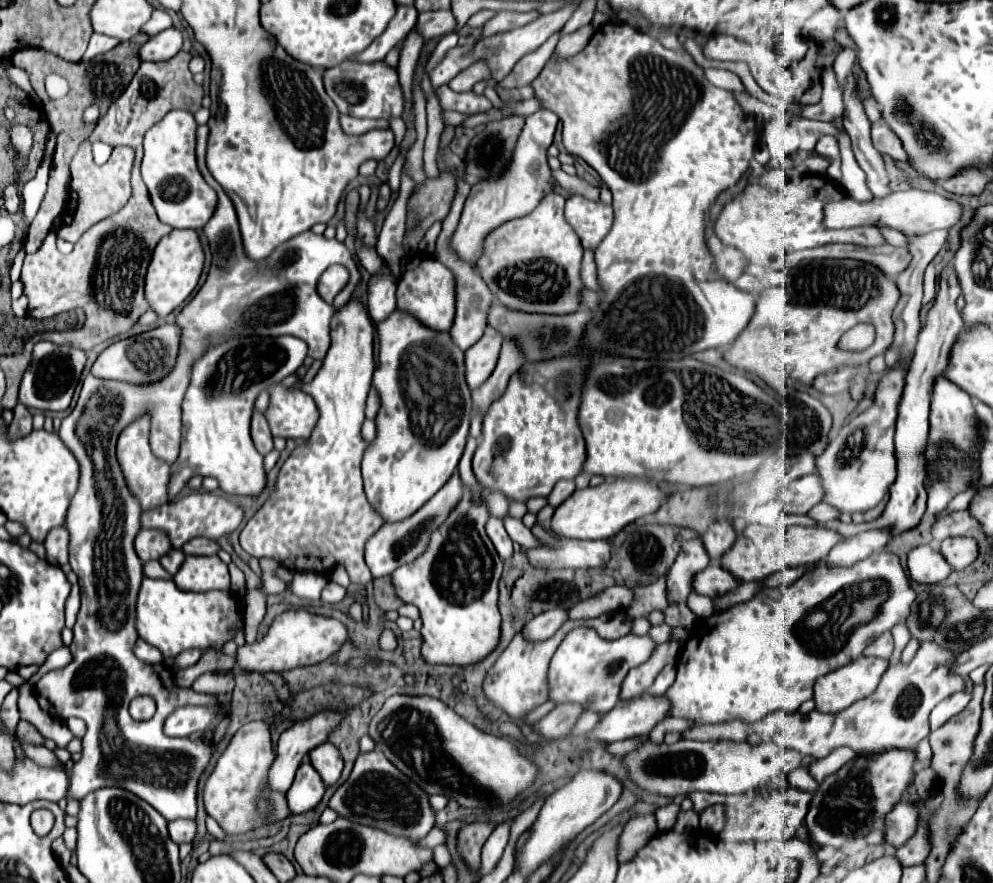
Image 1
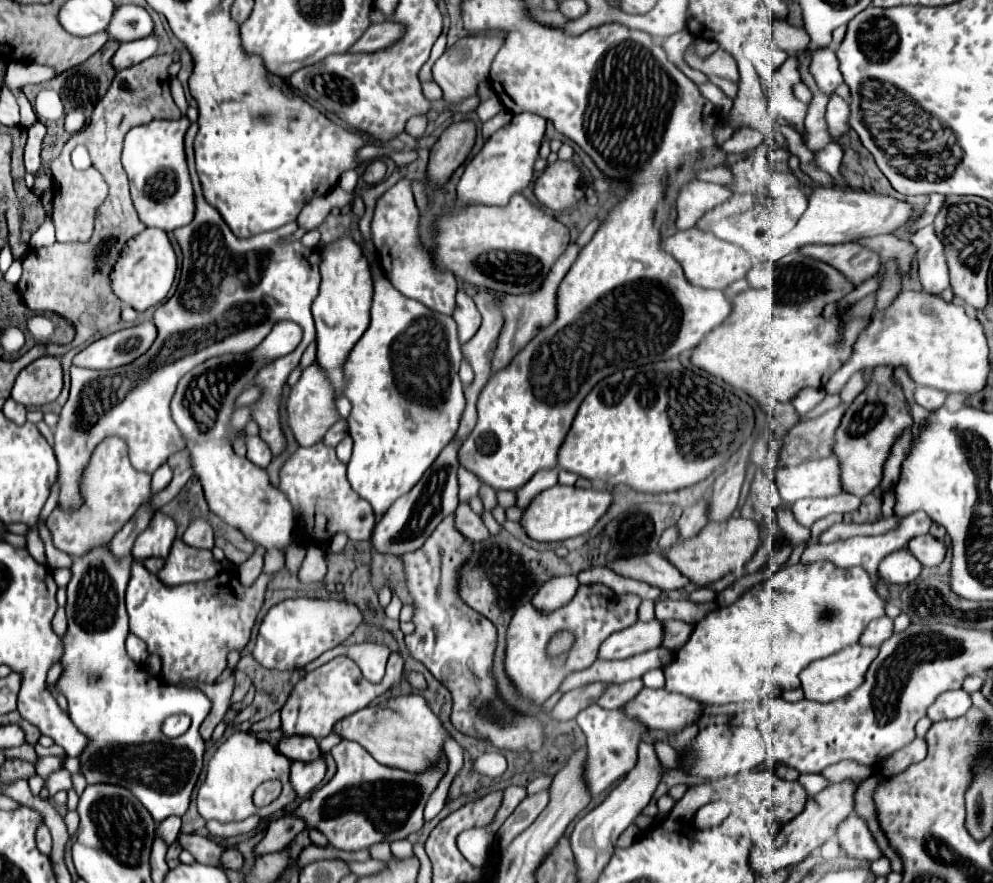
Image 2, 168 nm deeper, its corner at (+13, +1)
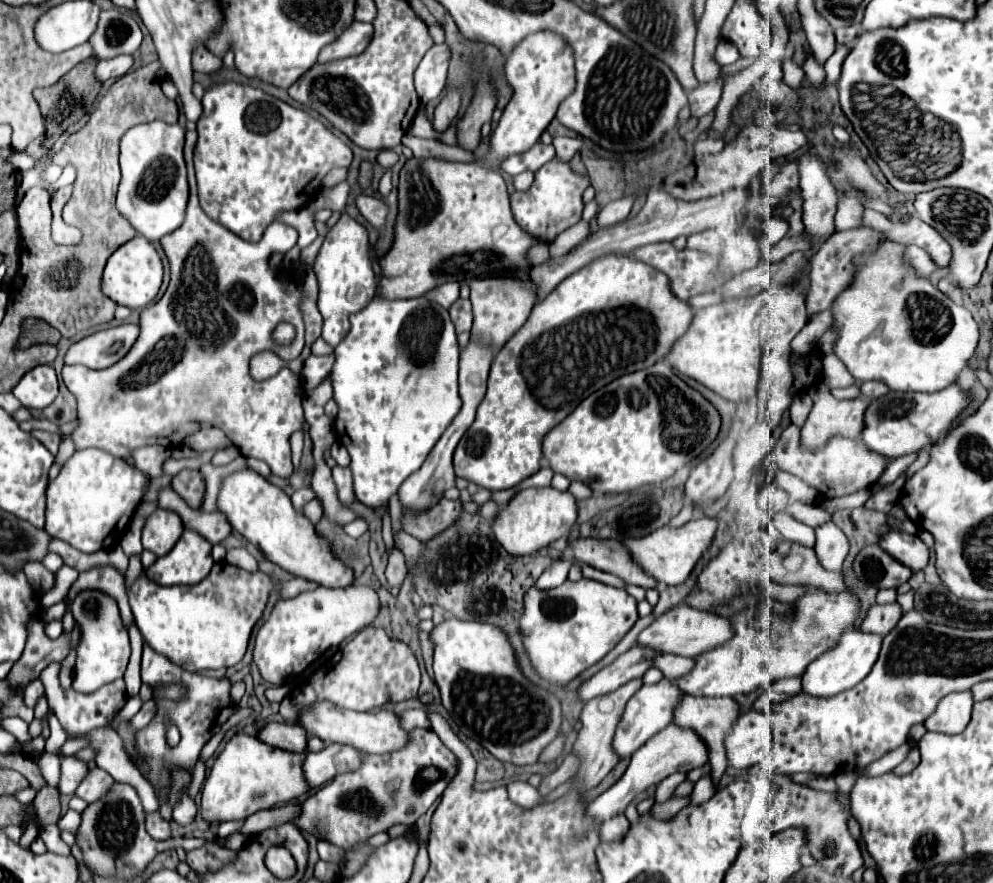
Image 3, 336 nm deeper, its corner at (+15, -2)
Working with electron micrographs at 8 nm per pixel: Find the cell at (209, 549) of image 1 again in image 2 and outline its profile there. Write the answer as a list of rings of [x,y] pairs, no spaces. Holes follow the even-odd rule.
[[[197,519],[183,533],[183,543],[197,549],[213,549],[213,529],[205,519]]]

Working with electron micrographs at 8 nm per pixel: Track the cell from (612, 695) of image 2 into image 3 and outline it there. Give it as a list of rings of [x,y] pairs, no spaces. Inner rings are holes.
[[[631,680],[627,684],[623,684],[621,688],[617,688],[617,692],[611,692],[611,694],[605,694],[605,696],[599,696],[599,698],[593,698],[585,704],[583,712],[581,712],[581,722],[583,722],[583,728],[579,730],[579,736],[577,736],[577,742],[573,746],[573,754],[577,754],[583,764],[581,764],[581,770],[577,772],[577,778],[581,778],[583,782],[583,788],[579,790],[581,794],[587,792],[589,788],[597,786],[609,772],[611,768],[619,762],[619,756],[617,752],[613,752],[613,746],[611,746],[611,740],[613,740],[613,730],[617,728],[617,720],[621,720],[621,712],[625,710],[625,704],[627,700],[643,686],[641,680]]]

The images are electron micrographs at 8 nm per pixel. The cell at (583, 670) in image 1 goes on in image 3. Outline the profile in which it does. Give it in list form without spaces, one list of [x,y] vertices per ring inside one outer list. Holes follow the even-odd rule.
[[[675,606],[669,612],[665,612],[663,616],[659,616],[651,626],[647,626],[639,634],[637,644],[651,646],[659,652],[671,652],[671,654],[693,658],[693,656],[699,656],[703,652],[709,652],[709,650],[721,646],[723,642],[731,640],[733,636],[735,636],[735,632],[733,632],[733,626],[727,618],[723,618],[719,614],[695,610],[691,606]]]

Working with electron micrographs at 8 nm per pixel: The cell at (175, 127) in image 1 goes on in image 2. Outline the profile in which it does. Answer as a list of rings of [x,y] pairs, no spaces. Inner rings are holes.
[[[155,119],[151,123],[133,127],[123,145],[123,167],[131,183],[131,199],[139,219],[147,227],[157,227],[167,233],[189,225],[195,217],[195,195],[187,171],[183,137],[189,129],[189,119]]]

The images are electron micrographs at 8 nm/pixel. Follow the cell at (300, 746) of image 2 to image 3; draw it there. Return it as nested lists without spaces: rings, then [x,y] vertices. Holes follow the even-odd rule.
[[[269,722],[263,728],[259,728],[257,738],[269,746],[289,750],[289,752],[305,752],[307,750],[307,732],[299,724]]]

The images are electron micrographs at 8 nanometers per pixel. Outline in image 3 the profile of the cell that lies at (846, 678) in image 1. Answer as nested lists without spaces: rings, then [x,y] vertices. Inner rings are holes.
[[[849,630],[841,636],[841,640],[829,650],[823,652],[817,660],[813,660],[805,674],[803,674],[803,692],[811,696],[835,696],[839,692],[845,692],[853,688],[857,682],[861,682],[873,668],[877,656],[881,650],[881,638],[861,632],[861,630]]]

